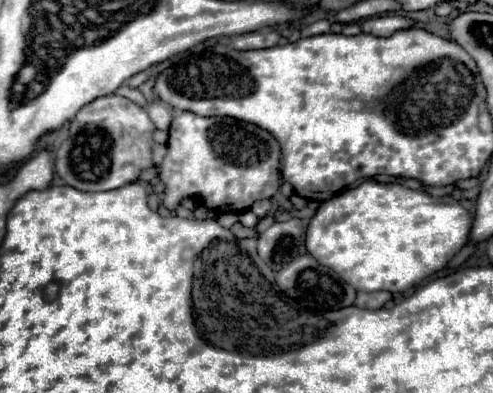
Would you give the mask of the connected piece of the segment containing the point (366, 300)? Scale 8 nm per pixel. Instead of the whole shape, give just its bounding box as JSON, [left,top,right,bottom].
[356,291,392,309]

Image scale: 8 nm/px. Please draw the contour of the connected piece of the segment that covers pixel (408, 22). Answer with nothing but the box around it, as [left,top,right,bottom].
[362,15,414,37]

